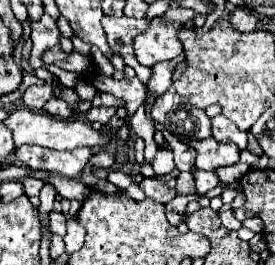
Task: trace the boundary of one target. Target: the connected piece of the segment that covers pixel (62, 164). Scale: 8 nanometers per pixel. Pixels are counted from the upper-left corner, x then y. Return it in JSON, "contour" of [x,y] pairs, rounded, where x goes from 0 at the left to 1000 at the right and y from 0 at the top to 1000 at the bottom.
{"contour":[[[80,547],[58,562],[58,585],[109,638],[153,638],[196,660],[233,660],[269,675],[327,615],[342,577],[320,555],[269,570],[196,570],[138,547]]]}

